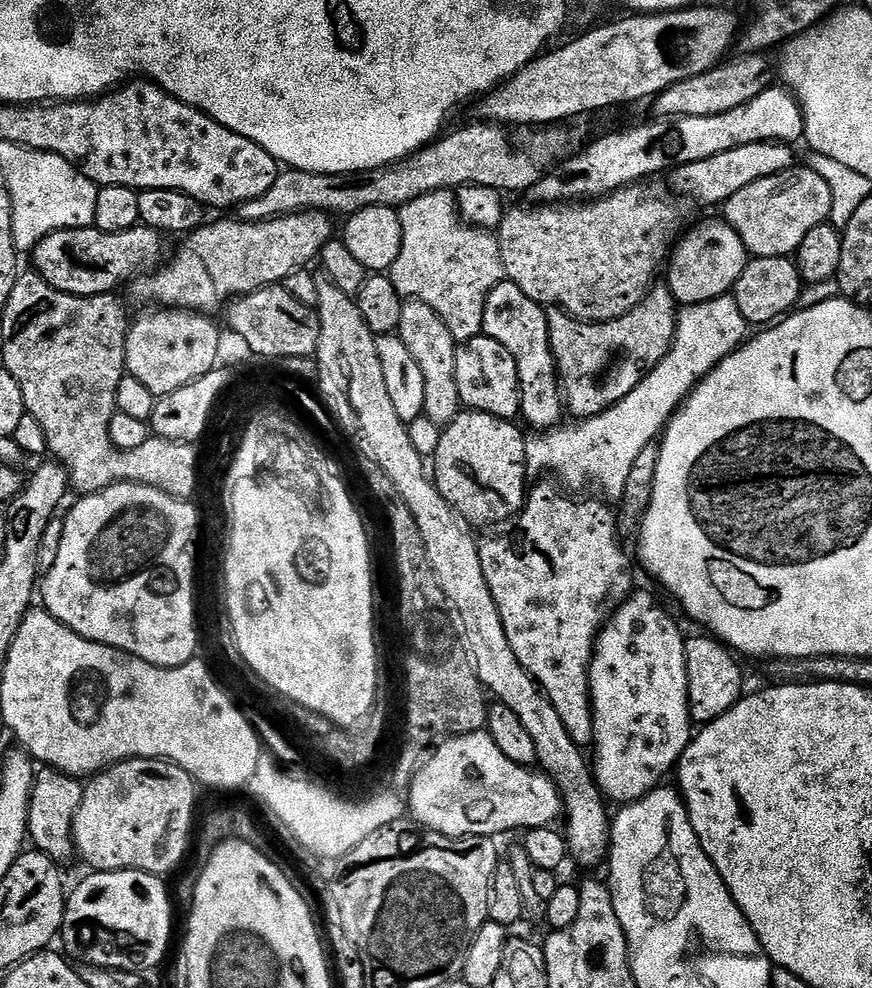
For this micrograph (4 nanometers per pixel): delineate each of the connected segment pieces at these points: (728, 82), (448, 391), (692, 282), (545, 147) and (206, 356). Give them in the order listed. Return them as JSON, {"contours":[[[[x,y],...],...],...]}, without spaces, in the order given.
{"contours":[[[[742,54],[738,60],[725,59],[715,68],[706,70],[706,74],[698,74],[694,78],[686,78],[682,82],[674,82],[660,95],[655,97],[655,115],[685,116],[686,118],[710,118],[714,114],[726,114],[737,106],[746,106],[750,98],[758,98],[762,90],[773,87],[774,64],[764,54]]],[[[405,300],[398,335],[402,342],[406,342],[406,350],[410,350],[414,362],[418,362],[422,370],[422,378],[426,381],[424,415],[430,418],[430,422],[441,426],[454,422],[454,418],[462,411],[458,398],[458,378],[454,378],[454,362],[458,343],[454,334],[450,334],[446,322],[442,322],[442,318],[438,318],[438,314],[434,314],[434,310],[426,306],[426,302]]],[[[717,218],[700,224],[681,235],[666,264],[666,286],[672,291],[677,305],[710,302],[719,296],[727,296],[738,282],[742,270],[747,266],[750,253],[738,238],[727,220]]],[[[475,122],[460,128],[457,132],[449,131],[441,135],[421,152],[399,160],[397,164],[387,164],[369,172],[352,172],[349,176],[338,174],[314,174],[313,172],[297,172],[295,170],[281,171],[280,177],[262,194],[262,198],[254,198],[240,205],[238,216],[241,220],[262,222],[277,220],[280,216],[290,216],[295,212],[326,212],[340,218],[347,218],[353,212],[366,210],[370,206],[386,206],[399,210],[404,204],[413,202],[416,198],[430,194],[432,191],[459,190],[467,184],[490,186],[494,190],[511,194],[511,192],[527,193],[535,184],[553,171],[561,162],[573,155],[572,136],[564,126],[536,126],[524,130],[521,136],[511,136],[507,127],[491,122]]],[[[179,308],[167,310],[148,310],[145,316],[131,321],[126,338],[126,362],[124,363],[127,375],[138,378],[158,398],[174,394],[174,390],[182,390],[190,382],[202,378],[206,373],[217,367],[216,359],[220,356],[220,332],[211,315],[190,312]]]]}

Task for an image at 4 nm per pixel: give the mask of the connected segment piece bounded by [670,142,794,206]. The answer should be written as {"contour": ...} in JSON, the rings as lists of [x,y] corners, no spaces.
{"contour":[[[758,142],[750,146],[738,146],[738,150],[726,150],[726,154],[714,154],[714,158],[702,158],[702,162],[690,162],[675,169],[671,173],[670,184],[681,197],[693,196],[700,204],[722,206],[730,198],[734,198],[738,190],[746,190],[750,182],[758,182],[758,178],[770,178],[774,174],[782,174],[793,167],[792,151],[789,145],[777,143]]]}

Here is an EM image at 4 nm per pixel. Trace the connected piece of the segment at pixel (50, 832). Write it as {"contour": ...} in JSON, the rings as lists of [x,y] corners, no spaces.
{"contour":[[[45,767],[37,771],[36,781],[32,783],[32,793],[30,794],[30,810],[28,811],[28,840],[33,844],[35,851],[44,852],[57,865],[64,866],[71,856],[77,855],[76,843],[72,837],[72,827],[74,818],[78,814],[78,806],[82,806],[84,797],[84,784],[77,777],[65,776],[56,771],[55,768]]]}

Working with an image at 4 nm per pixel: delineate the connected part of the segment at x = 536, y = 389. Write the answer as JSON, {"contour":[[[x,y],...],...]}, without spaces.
{"contour":[[[505,278],[498,286],[494,286],[494,290],[490,290],[490,298],[486,298],[483,335],[494,338],[494,342],[502,342],[502,346],[514,354],[514,362],[518,362],[522,398],[520,416],[529,424],[529,429],[547,430],[557,427],[563,421],[560,419],[566,416],[566,405],[556,375],[556,360],[552,357],[545,305],[526,298],[518,286]]]}

